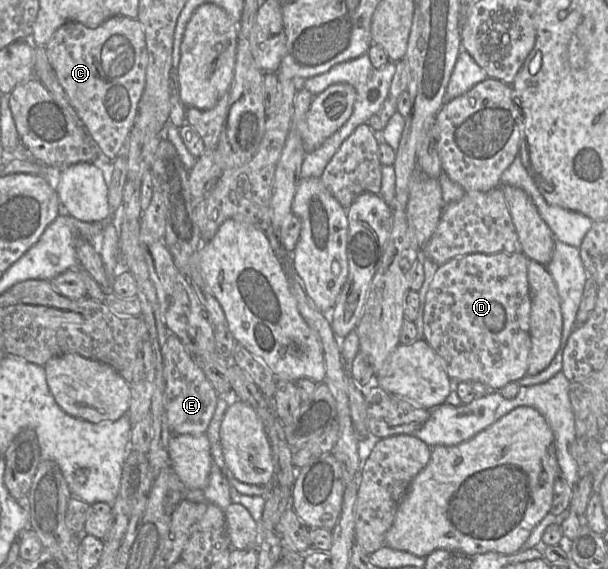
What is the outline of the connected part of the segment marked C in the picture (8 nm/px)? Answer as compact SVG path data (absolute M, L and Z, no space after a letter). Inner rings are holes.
M124 16L111 17L94 29L66 22L53 33L45 51L57 81L101 156L114 160L125 150L145 85L147 47L141 23Z

